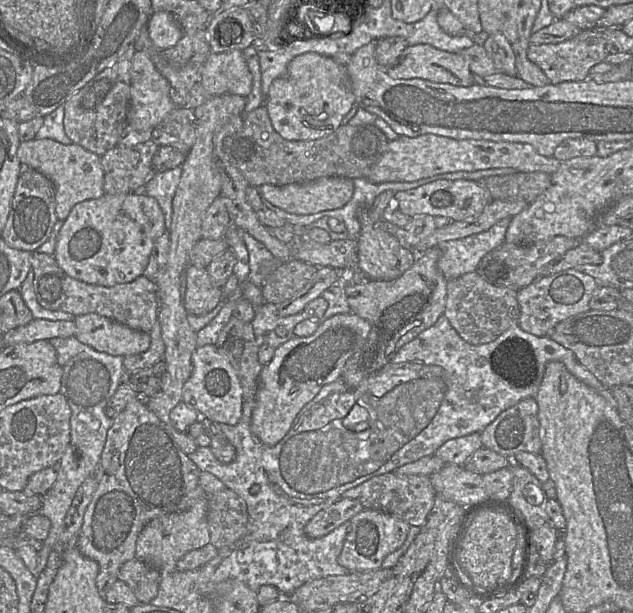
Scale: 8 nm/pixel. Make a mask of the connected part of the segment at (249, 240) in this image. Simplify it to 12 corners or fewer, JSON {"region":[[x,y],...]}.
{"region":[[250,233],[243,240],[249,254],[248,279],[261,289],[282,263]]}

